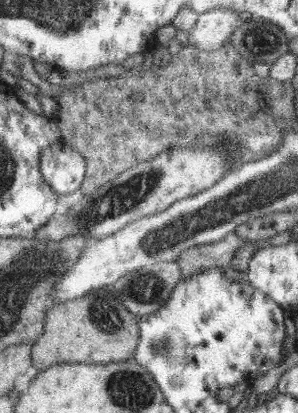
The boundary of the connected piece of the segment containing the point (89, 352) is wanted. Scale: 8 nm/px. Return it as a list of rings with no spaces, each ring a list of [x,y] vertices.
[[[117,285],[92,291],[78,300],[60,303],[51,307],[45,324],[45,332],[34,347],[34,364],[41,371],[50,369],[58,363],[89,363],[109,364],[112,362],[125,362],[138,353],[142,331],[140,328],[141,315],[132,313],[126,307]]]

